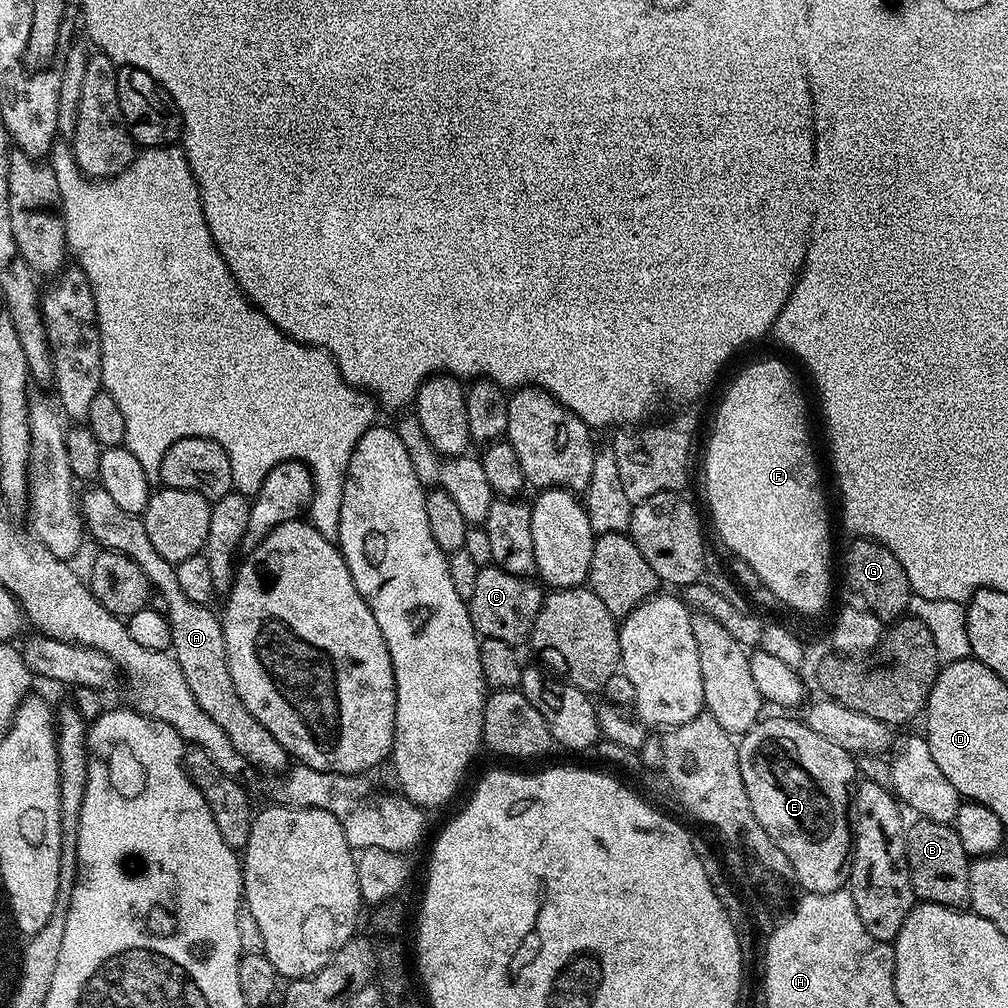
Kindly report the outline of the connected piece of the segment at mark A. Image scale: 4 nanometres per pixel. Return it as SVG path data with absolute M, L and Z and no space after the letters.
M93 488L81 494L78 504L83 525L90 538L94 538L101 547L113 552L126 554L131 560L138 562L146 574L149 584L155 588L168 603L166 617L169 622L170 638L172 639L170 651L175 656L178 666L182 666L182 675L186 678L186 686L190 686L190 694L194 694L194 702L226 730L226 738L244 756L249 765L257 764L260 768L272 772L275 768L287 769L290 764L288 751L282 747L246 710L242 698L238 698L238 690L234 690L234 678L230 678L230 666L226 658L226 642L224 641L224 625L221 617L211 612L211 607L190 602L186 592L179 585L175 565L162 558L150 543L147 537L145 524L140 516L134 516L116 505L114 498L107 494L104 488Z

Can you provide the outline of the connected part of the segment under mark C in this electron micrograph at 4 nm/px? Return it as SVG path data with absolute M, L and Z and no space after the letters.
M495 566L481 567L478 582L474 582L474 594L466 601L477 637L501 640L513 646L520 646L523 640L525 643L531 637L545 595L545 589L535 579L515 576Z

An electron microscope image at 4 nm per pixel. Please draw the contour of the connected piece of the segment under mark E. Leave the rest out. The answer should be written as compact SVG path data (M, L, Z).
M772 716L769 720L761 718L757 720L752 729L739 737L736 753L742 770L742 786L746 786L746 798L750 798L750 810L754 814L754 818L758 818L758 826L762 826L762 830L766 830L766 834L770 834L770 838L778 846L778 850L782 850L782 854L786 854L786 858L790 858L794 880L804 887L805 893L830 894L841 891L848 878L849 869L846 865L849 863L850 853L854 847L854 832L850 827L850 789L857 779L858 769L853 753L842 750L842 746L834 746L834 742L822 738L822 734L814 734L814 730L810 730L807 724L799 719L796 720L787 720L784 716Z

